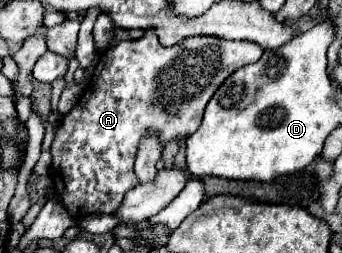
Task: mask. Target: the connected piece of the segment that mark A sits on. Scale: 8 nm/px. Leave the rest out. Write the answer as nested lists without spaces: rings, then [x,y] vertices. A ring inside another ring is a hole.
[[[144,29],[144,35],[140,39],[120,41],[114,47],[106,49],[96,67],[92,83],[82,91],[78,103],[62,117],[56,139],[52,143],[50,179],[58,199],[72,215],[72,219],[80,221],[78,217],[84,215],[114,213],[124,195],[138,185],[134,159],[140,141],[148,135],[148,129],[156,131],[162,147],[166,147],[174,139],[182,139],[188,133],[194,133],[202,121],[204,107],[208,105],[216,89],[226,81],[226,77],[230,77],[236,69],[258,61],[262,53],[262,47],[252,41],[224,41],[204,35],[180,41],[180,45],[164,47],[160,45],[154,29]]]

